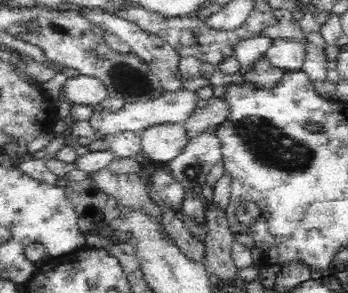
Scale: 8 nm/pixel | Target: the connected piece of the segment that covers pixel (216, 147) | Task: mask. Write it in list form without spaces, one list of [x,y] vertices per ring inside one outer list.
[[[217,132],[200,133],[192,137],[183,153],[166,168],[181,185],[194,188],[207,181],[210,169],[222,159],[223,144]]]

